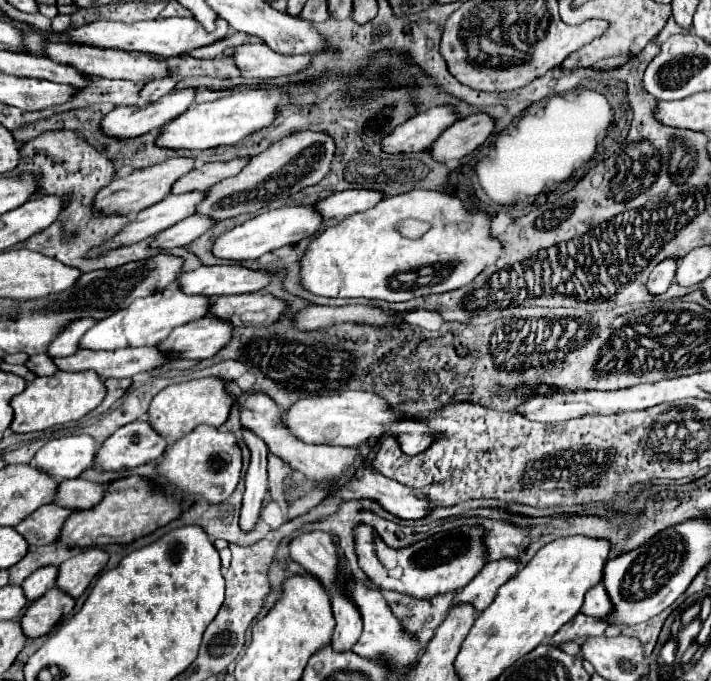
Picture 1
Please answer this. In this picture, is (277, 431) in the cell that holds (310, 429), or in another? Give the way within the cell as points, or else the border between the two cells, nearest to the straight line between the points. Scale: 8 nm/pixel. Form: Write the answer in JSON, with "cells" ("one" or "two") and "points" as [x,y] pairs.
{"cells":"two","points":[[282,412],[283,420],[285,420],[286,425],[289,427],[290,433],[298,436],[298,439],[306,443],[359,448]]}

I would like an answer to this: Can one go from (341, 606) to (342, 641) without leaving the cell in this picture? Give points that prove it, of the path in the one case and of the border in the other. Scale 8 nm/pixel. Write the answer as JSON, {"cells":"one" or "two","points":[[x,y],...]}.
{"cells":"one","points":[[352,624]]}

